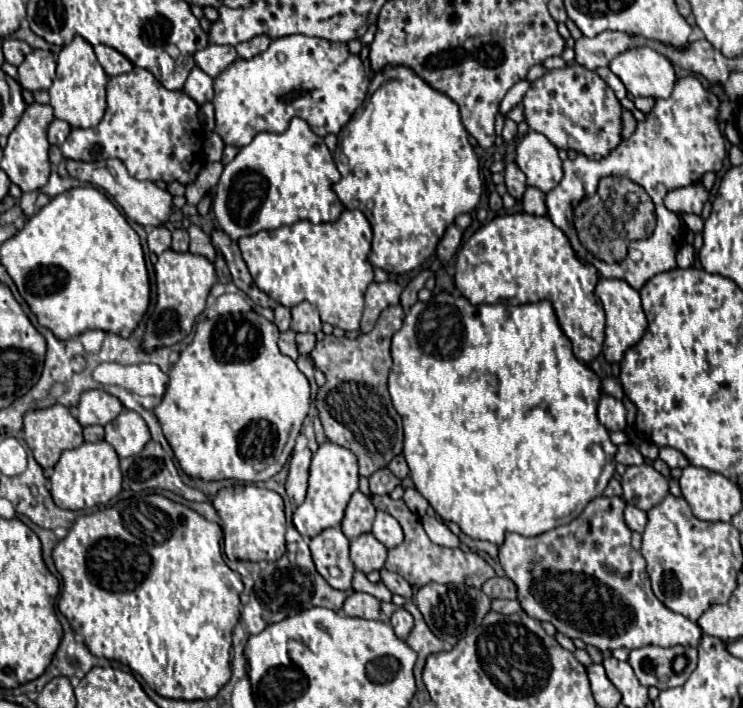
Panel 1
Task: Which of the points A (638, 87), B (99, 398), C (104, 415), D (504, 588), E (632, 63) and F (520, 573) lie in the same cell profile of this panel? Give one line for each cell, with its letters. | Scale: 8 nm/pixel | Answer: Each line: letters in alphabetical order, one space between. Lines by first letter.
A E
B C
D
F

